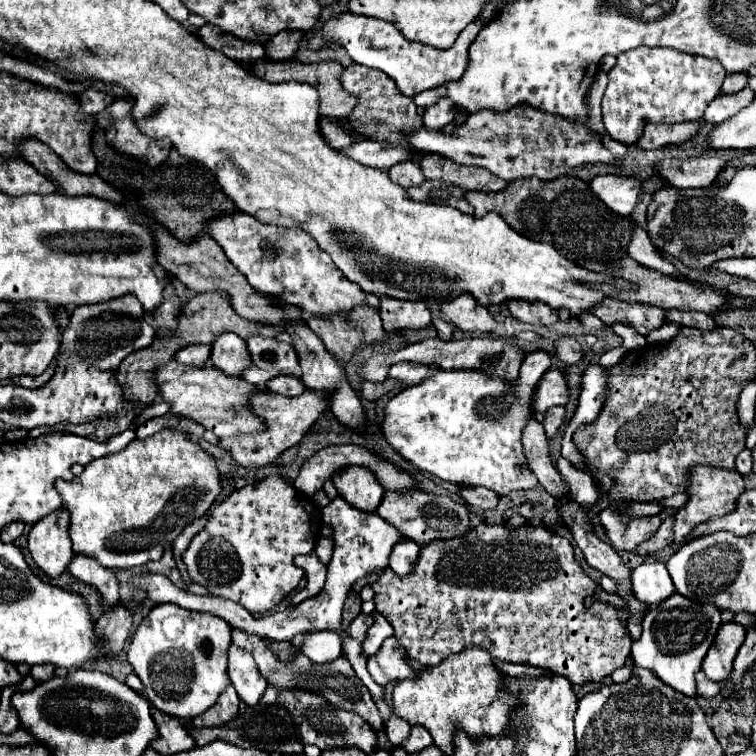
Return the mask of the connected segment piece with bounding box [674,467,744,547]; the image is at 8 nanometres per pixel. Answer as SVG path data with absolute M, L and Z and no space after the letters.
M694 467L692 469L692 481L686 487L686 491L690 493L688 503L676 511L674 519L674 545L680 547L686 539L686 535L700 523L706 523L710 517L716 515L726 515L730 511L734 511L736 507L736 499L738 495L744 491L744 481L742 475L736 471L726 471L726 469L714 469L714 467Z

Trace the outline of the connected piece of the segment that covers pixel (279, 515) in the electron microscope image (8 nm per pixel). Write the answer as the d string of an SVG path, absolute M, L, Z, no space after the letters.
M270 475L256 485L236 489L218 505L182 559L194 583L242 605L250 613L264 613L300 585L304 569L294 565L294 557L314 549L320 527L318 503L298 493L284 477Z

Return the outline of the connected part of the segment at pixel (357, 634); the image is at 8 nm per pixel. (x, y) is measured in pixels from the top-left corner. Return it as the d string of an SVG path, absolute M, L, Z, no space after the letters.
M360 613L360 615L354 619L354 639L356 639L356 641L364 641L364 635L366 635L366 631L368 631L368 627L372 627L372 615Z

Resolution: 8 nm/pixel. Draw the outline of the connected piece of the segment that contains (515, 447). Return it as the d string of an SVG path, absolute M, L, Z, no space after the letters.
M532 351L520 365L518 379L506 383L506 379L494 379L484 371L444 371L438 369L430 379L406 387L400 391L384 411L382 433L388 443L414 467L428 475L436 475L442 481L454 485L482 485L492 489L496 495L508 495L516 489L532 489L538 485L536 475L530 471L522 447L522 427L526 419L534 417L534 391L542 379L542 373L550 369L552 355L548 351Z

